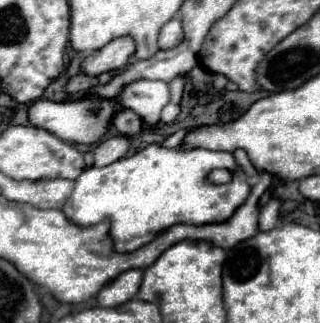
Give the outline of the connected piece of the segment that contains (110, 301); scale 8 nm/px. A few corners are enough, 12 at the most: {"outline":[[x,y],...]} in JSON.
{"outline":[[131,269],[97,293],[101,307],[119,307],[139,291],[143,273]]}

